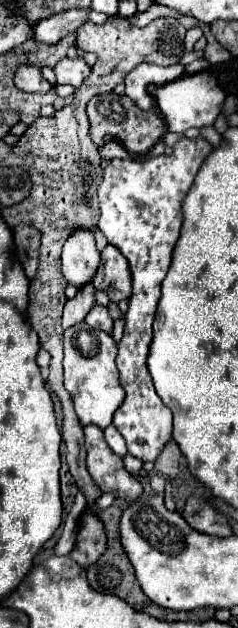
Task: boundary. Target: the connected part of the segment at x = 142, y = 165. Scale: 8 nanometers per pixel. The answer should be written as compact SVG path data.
M196 137L196 139L180 139L172 147L172 155L158 155L158 157L150 157L146 161L112 159L110 165L106 167L102 187L98 189L98 201L100 201L98 229L108 237L110 245L114 245L122 251L122 255L128 259L130 273L132 273L132 297L130 297L128 313L124 317L126 319L124 337L118 343L120 353L116 357L116 367L120 371L120 383L126 391L126 399L116 409L112 425L124 437L124 441L128 445L128 453L138 457L140 461L154 461L162 453L164 445L172 439L172 411L162 403L162 399L158 397L158 393L152 385L152 379L150 379L150 373L146 367L146 357L148 357L148 349L152 343L152 321L156 315L158 299L160 299L160 285L168 273L168 267L172 261L172 249L174 249L178 235L180 235L182 199L186 197L200 165L204 163L204 159L210 151L212 151L212 145L206 139Z

